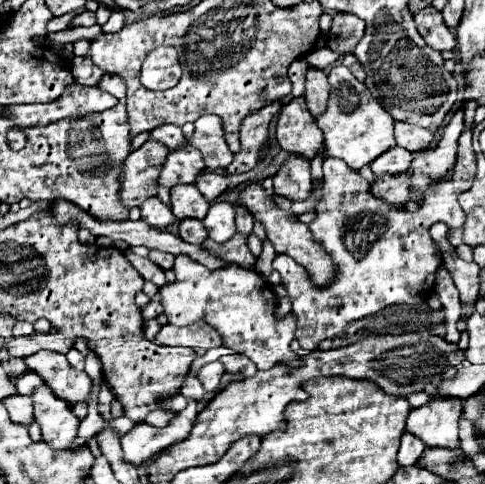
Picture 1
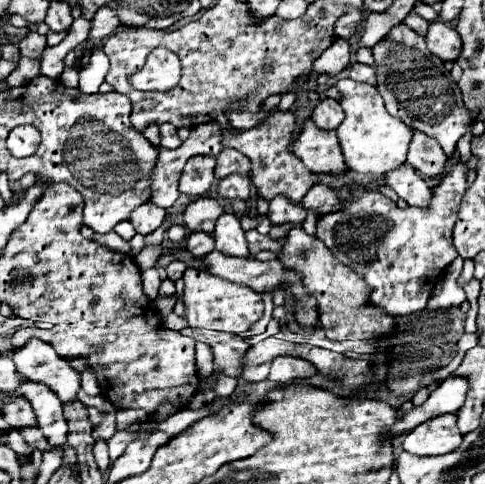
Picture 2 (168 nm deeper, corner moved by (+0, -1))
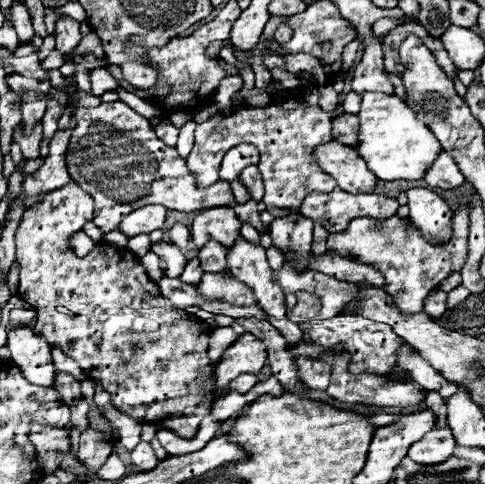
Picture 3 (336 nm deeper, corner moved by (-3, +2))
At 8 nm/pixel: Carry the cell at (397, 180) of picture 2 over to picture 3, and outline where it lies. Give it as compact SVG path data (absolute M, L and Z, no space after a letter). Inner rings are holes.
M416 187L408 189L410 221L432 245L442 245L452 237L452 211L448 203L432 189Z

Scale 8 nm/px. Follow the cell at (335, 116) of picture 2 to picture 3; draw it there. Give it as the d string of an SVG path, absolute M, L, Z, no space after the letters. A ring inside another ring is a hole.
M344 113L344 115L340 115L340 117L334 119L332 135L334 135L334 139L340 141L342 145L356 147L356 145L358 145L358 129L360 129L358 117Z

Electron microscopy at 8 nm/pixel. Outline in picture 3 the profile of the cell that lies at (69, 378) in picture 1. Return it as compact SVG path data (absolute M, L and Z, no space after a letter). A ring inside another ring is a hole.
M14 327L8 331L6 347L10 349L12 361L20 367L22 375L30 383L34 383L34 385L52 385L54 383L54 363L52 363L52 355L50 355L50 345L44 337L32 333L30 327Z

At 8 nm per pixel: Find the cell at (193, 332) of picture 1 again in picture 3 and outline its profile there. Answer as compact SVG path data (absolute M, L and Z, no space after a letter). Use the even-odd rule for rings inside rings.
M250 333L238 337L234 345L230 345L222 361L216 365L216 393L220 395L222 387L226 387L232 379L242 373L260 373L266 365L266 347L260 339Z

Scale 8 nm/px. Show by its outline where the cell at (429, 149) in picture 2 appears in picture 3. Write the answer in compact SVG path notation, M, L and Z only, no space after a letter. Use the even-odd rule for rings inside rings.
M446 151L440 153L438 161L434 163L434 169L430 169L430 173L426 173L426 185L428 187L438 187L438 189L456 189L464 183L464 175L460 173L458 165L454 163L454 159L450 155L446 155Z

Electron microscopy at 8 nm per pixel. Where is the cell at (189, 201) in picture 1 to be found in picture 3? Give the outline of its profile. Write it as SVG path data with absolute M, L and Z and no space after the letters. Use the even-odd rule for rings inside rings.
M204 209L194 217L192 241L198 249L202 249L210 239L230 249L240 237L240 227L242 223L234 209Z

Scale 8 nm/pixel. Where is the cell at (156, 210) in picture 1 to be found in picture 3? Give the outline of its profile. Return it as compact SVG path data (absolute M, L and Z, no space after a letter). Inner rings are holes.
M144 205L142 209L136 209L134 213L130 213L130 217L124 217L118 229L130 239L140 233L152 233L154 229L162 229L164 221L166 221L166 207Z

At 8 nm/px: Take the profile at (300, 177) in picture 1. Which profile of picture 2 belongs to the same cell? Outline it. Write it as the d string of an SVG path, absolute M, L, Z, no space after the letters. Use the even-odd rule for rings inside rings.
M279 194L269 202L269 220L273 224L283 224L283 222L291 222L301 224L307 216L307 210L303 210L301 202L291 202L287 196Z

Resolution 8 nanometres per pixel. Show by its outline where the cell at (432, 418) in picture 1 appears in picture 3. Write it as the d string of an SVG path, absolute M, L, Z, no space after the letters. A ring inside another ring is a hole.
M450 427L444 429L432 429L422 437L422 441L414 443L408 451L408 457L418 465L436 465L450 457L450 451L454 451L454 437L450 433Z

